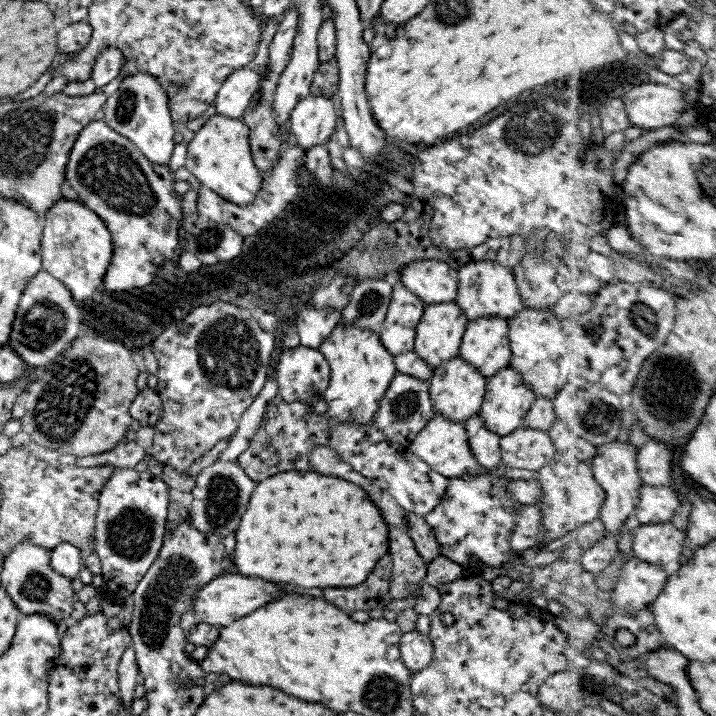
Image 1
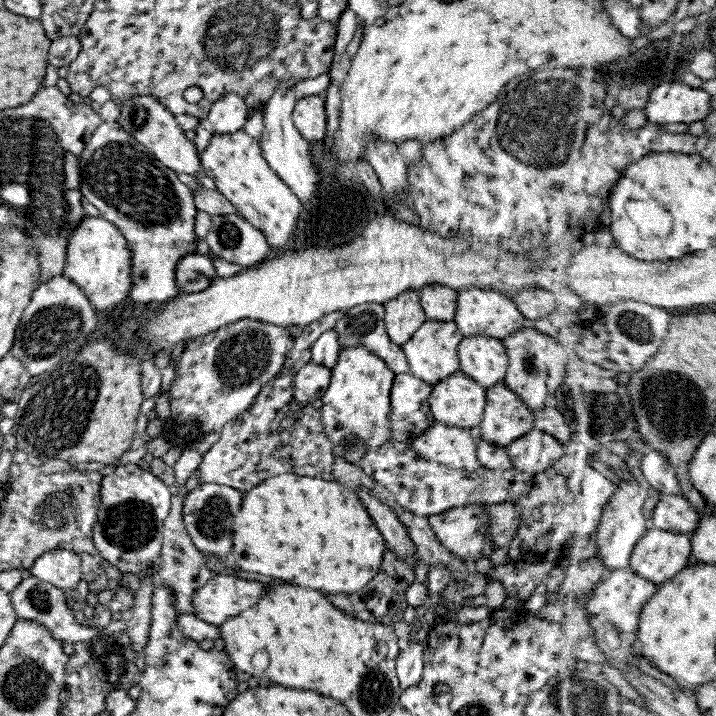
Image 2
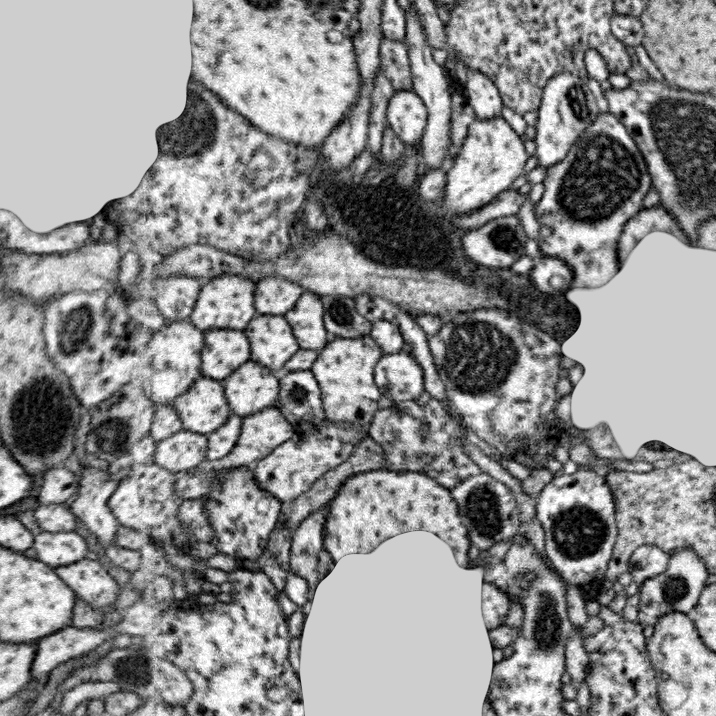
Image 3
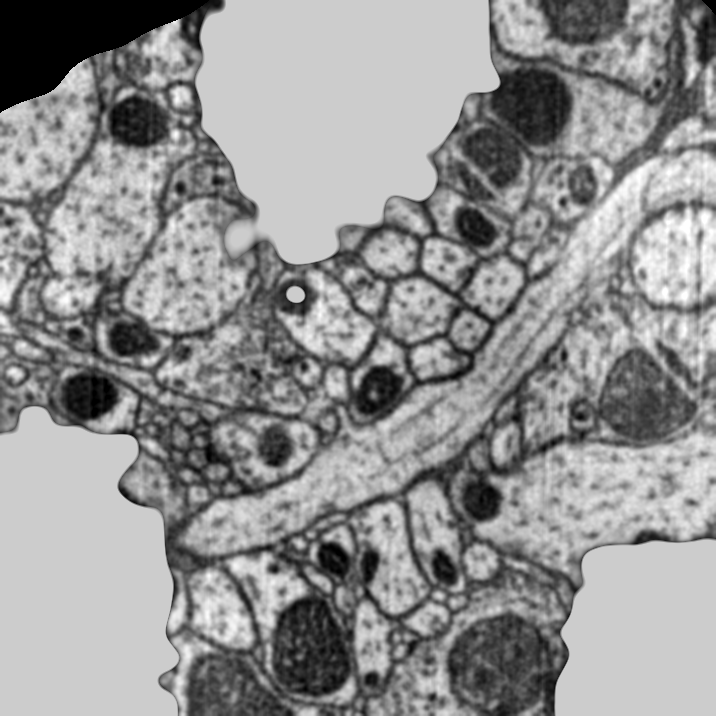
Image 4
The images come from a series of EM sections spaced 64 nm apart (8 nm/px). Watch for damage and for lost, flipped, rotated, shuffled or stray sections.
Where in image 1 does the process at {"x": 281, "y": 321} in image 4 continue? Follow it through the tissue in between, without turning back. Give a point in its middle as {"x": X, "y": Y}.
{"x": 361, "y": 370}

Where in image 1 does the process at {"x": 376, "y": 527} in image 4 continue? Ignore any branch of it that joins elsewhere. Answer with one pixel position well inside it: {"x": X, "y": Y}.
{"x": 219, "y": 157}

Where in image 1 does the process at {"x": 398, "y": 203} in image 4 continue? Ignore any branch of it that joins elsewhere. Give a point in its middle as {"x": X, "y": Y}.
{"x": 507, "y": 398}

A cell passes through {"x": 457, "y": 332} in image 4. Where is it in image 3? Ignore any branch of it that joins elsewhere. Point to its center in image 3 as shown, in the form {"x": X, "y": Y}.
{"x": 275, "y": 297}

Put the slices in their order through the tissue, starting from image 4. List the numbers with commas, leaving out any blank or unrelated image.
4, 2, 3, 1

